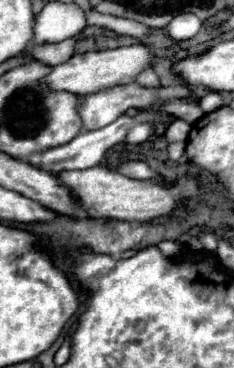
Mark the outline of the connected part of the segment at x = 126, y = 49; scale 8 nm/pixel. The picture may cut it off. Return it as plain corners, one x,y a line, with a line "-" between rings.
134,44
134,46
122,46
116,50
104,50
104,52
86,52
86,54
76,54
68,62
58,64
52,68
42,84
48,84
54,92
72,92
72,94
90,94
96,90
102,90
112,84
120,84
126,78
136,78
146,66
152,64
152,52
144,44

